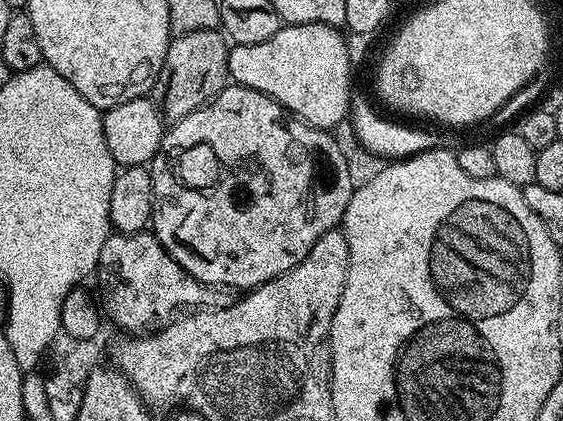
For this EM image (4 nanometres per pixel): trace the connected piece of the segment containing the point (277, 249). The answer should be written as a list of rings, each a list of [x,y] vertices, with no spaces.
[[[226,85],[210,103],[205,103],[199,109],[195,109],[187,117],[172,124],[162,134],[157,156],[153,158],[151,164],[153,176],[151,230],[163,245],[163,249],[167,249],[169,256],[184,271],[191,273],[191,277],[195,277],[201,283],[208,283],[217,289],[259,287],[275,277],[287,273],[295,265],[299,265],[299,261],[303,261],[303,257],[307,257],[307,253],[311,253],[311,249],[319,241],[319,237],[323,237],[323,233],[334,230],[344,220],[345,210],[355,190],[355,182],[348,173],[349,164],[350,162],[340,151],[334,136],[328,130],[305,123],[296,115],[286,111],[284,107],[279,106],[269,95],[259,93],[250,87]]]

